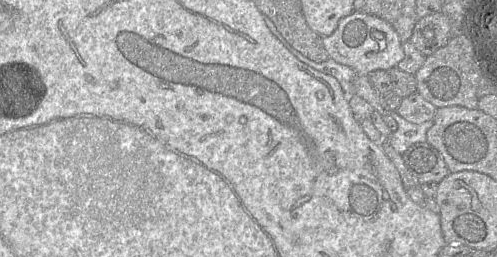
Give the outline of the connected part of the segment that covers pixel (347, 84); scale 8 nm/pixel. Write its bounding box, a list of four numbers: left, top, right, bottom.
[264,16,355,95]

